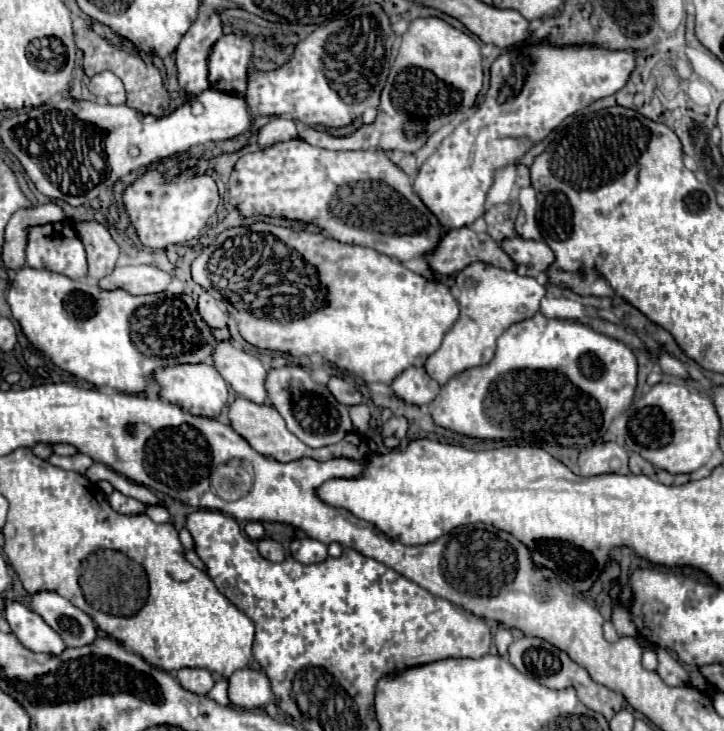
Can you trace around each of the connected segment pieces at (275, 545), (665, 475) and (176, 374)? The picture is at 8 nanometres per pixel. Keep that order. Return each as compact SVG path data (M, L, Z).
M264 537L264 539L258 541L258 549L260 549L260 555L262 555L264 559L274 561L274 563L280 563L280 561L286 557L284 547L282 547L278 541L268 539L268 537Z
M658 469L658 471L656 471L656 479L658 479L660 483L664 483L664 485L684 485L684 483L690 481L690 475L672 475L672 473L668 473L668 471Z
M206 363L200 365L170 365L164 369L156 369L156 373L152 373L152 379L158 383L160 387L160 399L172 403L172 405L180 405L180 409L196 415L196 417L212 417L218 419L220 413L224 411L226 403L228 403L228 385L226 381L220 377L220 373Z

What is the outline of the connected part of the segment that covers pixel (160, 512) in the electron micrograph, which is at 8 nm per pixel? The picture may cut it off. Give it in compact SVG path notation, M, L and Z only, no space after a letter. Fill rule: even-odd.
M150 505L150 507L146 509L146 515L148 515L152 521L156 521L156 523L168 523L168 521L170 521L170 513L168 513L164 507L154 507L154 505Z

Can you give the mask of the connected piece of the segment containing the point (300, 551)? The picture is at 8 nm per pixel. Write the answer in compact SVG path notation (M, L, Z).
M304 537L304 539L294 539L290 543L290 553L296 561L308 565L308 563L322 563L328 557L328 547L316 539Z

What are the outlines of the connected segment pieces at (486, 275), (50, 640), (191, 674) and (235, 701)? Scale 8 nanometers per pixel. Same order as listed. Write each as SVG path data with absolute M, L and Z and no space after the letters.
M472 263L456 275L458 287L458 305L460 317L452 329L444 335L440 349L428 357L426 371L428 375L444 385L452 375L462 373L464 369L486 365L492 361L496 351L496 339L516 321L532 317L546 289L534 277L518 275L516 271L506 271L488 263Z
M18 601L8 603L4 615L10 623L12 633L24 647L52 655L60 655L66 649L62 637L52 627L48 627L38 613L30 611L26 605Z
M180 669L176 677L184 689L198 695L206 695L214 687L214 677L208 669Z
M240 669L230 677L228 697L234 707L258 709L272 699L272 689L266 673L260 669Z

